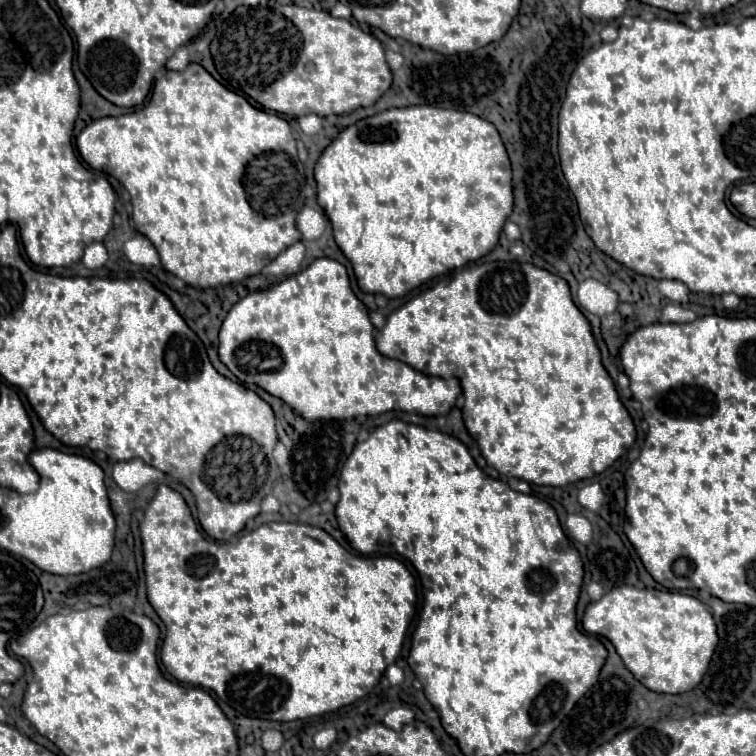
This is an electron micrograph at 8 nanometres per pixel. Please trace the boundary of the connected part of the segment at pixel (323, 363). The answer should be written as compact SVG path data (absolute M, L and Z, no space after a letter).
M317 258L305 270L241 298L223 320L219 332L219 358L239 378L257 384L287 402L307 420L345 420L355 416L377 416L389 410L443 416L461 394L461 382L453 378L425 376L405 362L379 354L373 338L367 306L353 294L347 268L331 258Z

